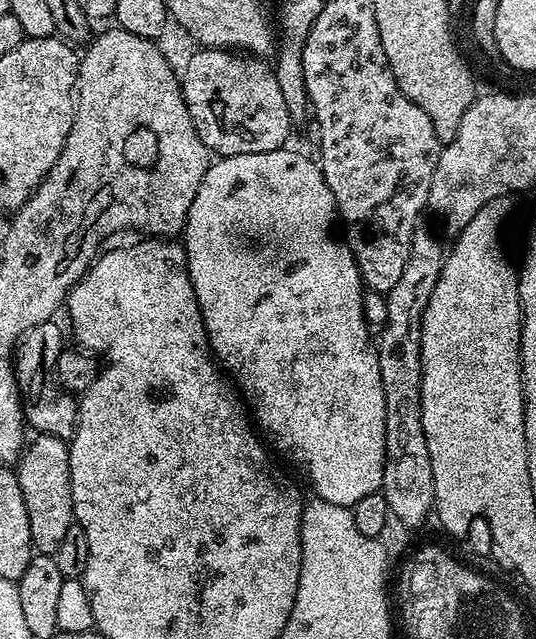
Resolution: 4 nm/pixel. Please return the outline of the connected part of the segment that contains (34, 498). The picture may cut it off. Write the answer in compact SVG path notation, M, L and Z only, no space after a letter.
M43 434L25 447L15 469L16 477L26 502L26 518L30 518L32 547L41 556L55 556L66 530L74 522L72 487L70 486L70 454L68 444L56 436Z

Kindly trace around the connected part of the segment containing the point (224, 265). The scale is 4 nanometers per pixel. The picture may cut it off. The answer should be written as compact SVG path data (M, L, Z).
M287 147L279 148L273 152L263 152L262 154L234 154L233 156L221 156L213 159L208 165L206 174L202 178L202 186L198 186L198 194L194 194L194 202L188 211L188 220L184 224L182 233L182 247L188 257L188 273L190 282L194 286L194 294L198 298L198 306L202 310L202 318L206 326L208 335L209 349L217 361L226 369L227 375L234 381L239 395L246 401L251 415L254 417L254 424L265 437L272 439L272 444L280 452L285 452L302 471L308 475L308 480L312 483L312 488L319 499L326 502L334 502L334 506L351 508L352 505L362 502L370 494L381 491L384 487L384 459L386 458L386 398L382 394L382 374L378 370L378 358L376 357L377 345L374 343L373 333L370 331L366 317L364 317L363 300L366 293L363 280L360 279L360 271L356 265L356 259L353 258L348 250L347 243L341 242L332 233L332 223L335 225L338 220L336 203L330 194L330 186L326 186L326 178L322 174L319 163L308 156L303 156L300 152L288 152Z

